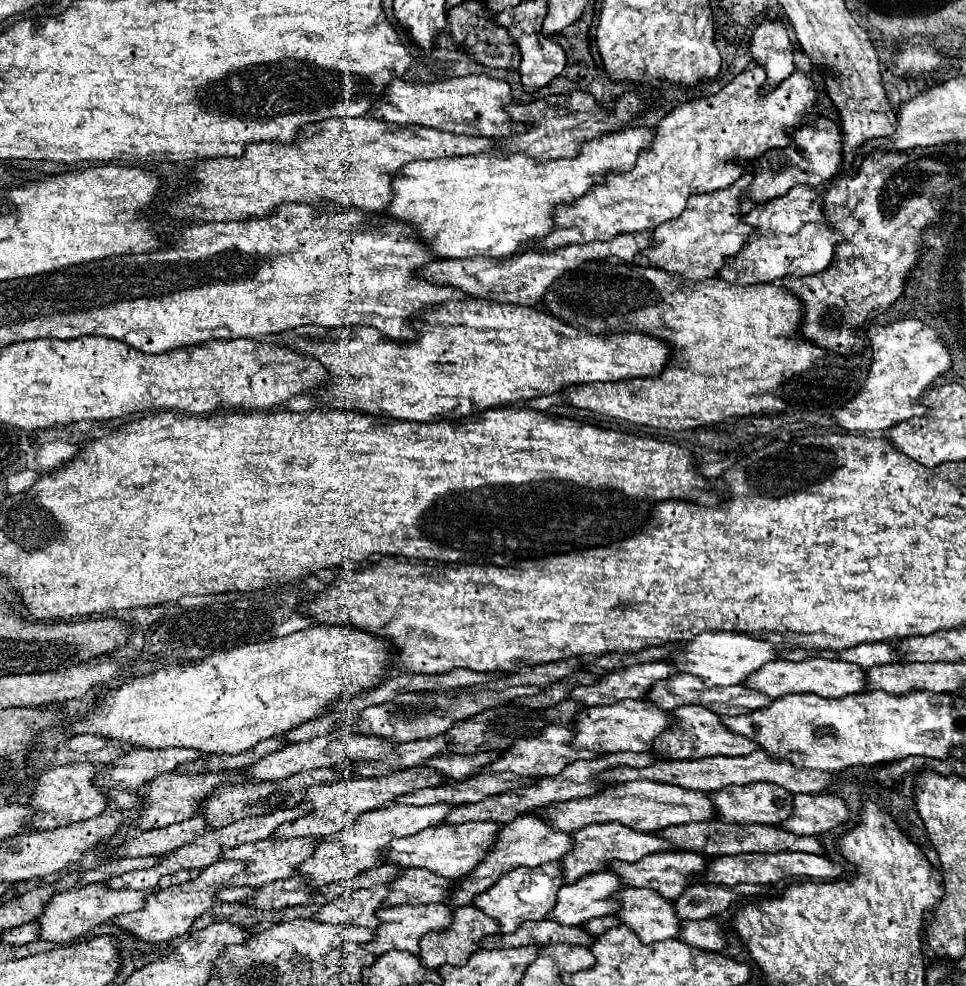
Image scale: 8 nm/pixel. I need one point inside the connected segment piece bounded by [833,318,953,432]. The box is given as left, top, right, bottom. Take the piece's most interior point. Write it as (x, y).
(908, 355)

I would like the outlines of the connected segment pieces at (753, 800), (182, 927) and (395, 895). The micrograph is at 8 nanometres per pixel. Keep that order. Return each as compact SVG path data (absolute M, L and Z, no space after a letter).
M767 782L745 784L745 786L727 786L723 790L709 792L709 798L715 804L721 822L779 824L779 822L787 820L787 816L791 816L791 812L793 812L793 794L789 794L785 788L777 788L777 786L779 784L767 784Z
M221 858L219 862L207 866L199 874L199 878L189 880L187 884L181 884L181 886L169 886L169 888L149 896L143 910L123 914L123 916L115 916L113 924L125 928L127 932L133 932L133 936L137 936L145 942L165 942L165 940L171 940L175 936L183 936L203 912L209 912L211 908L221 904L221 900L217 898L217 892L227 888L231 876L237 876L245 868L247 868L247 864L243 864L241 860Z
M407 868L401 878L391 882L391 892L383 906L395 904L451 906L457 884L459 880L445 880L443 876L435 876L435 872L427 872L427 868Z

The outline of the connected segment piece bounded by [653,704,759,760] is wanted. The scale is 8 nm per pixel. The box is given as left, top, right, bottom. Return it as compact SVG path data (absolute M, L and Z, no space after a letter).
M681 706L673 710L679 720L673 728L659 734L653 744L655 754L663 754L667 760L691 760L691 758L707 758L707 756L743 756L759 750L759 744L747 740L745 736L731 734L731 730L721 722L721 716L703 708L703 706Z

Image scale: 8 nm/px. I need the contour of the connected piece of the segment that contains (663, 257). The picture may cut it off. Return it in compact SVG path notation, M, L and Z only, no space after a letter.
M745 172L733 186L723 188L719 192L709 194L695 194L687 200L685 212L675 218L667 220L659 228L655 228L653 246L645 248L643 254L655 262L657 268L663 268L671 274L685 274L689 280L705 280L717 276L717 268L723 266L727 256L735 256L739 248L747 242L747 234L755 228L743 222L741 216L741 194L751 184L753 174Z

